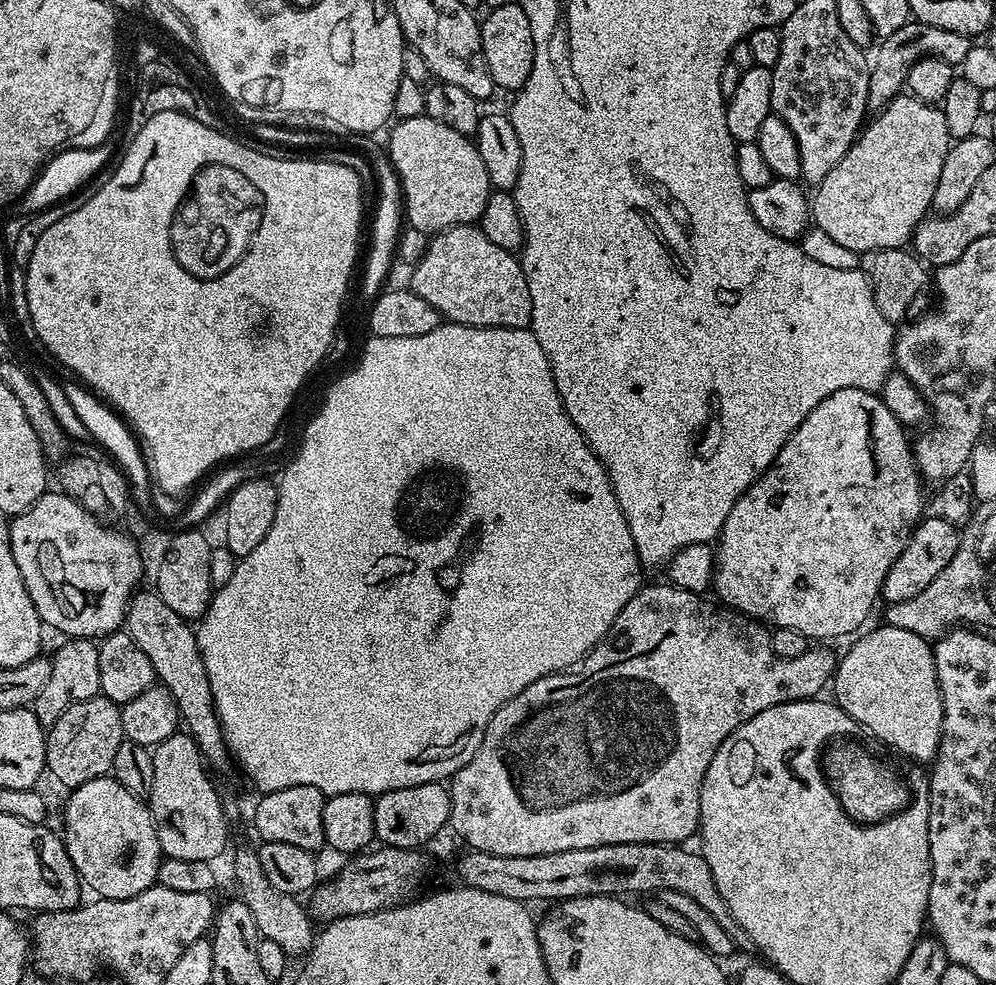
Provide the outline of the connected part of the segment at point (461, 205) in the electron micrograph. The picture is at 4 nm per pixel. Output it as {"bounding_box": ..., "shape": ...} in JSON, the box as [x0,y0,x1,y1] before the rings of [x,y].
{"bounding_box":[386,114,494,234],"shape":[[[427,114],[396,120],[391,128],[386,151],[403,188],[407,223],[429,234],[456,224],[476,224],[494,189],[475,143]]]}

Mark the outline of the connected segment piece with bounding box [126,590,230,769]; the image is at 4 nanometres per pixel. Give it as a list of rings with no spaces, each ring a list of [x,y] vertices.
[[[140,590],[128,602],[126,631],[138,642],[142,654],[150,658],[156,671],[156,680],[174,698],[176,709],[189,736],[194,738],[201,756],[213,769],[230,764],[230,753],[224,744],[224,731],[220,729],[220,719],[212,701],[210,682],[206,678],[206,666],[198,650],[198,642],[193,625],[183,620],[154,590]]]

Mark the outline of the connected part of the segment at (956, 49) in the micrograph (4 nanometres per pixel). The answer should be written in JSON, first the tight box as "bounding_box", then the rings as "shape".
{"bounding_box":[868,22,973,110],"shape":[[[909,22],[903,24],[894,34],[883,37],[879,41],[880,49],[876,52],[876,61],[871,61],[868,69],[868,107],[872,110],[885,108],[895,96],[905,91],[910,74],[910,66],[925,56],[936,56],[947,64],[959,66],[962,58],[966,58],[966,50],[970,50],[973,41],[962,34],[954,34],[954,30],[942,30],[938,26]]]}

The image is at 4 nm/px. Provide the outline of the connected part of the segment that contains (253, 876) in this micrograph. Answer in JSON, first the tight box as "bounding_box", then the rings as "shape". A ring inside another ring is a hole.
{"bounding_box":[232,846,314,958],"shape":[[[242,846],[235,852],[232,874],[238,886],[237,895],[239,899],[250,906],[251,913],[254,914],[255,925],[258,926],[261,937],[278,943],[278,946],[282,946],[289,957],[294,958],[296,954],[307,953],[311,949],[314,939],[313,921],[305,907],[303,910],[300,906],[301,901],[299,899],[283,895],[267,881],[266,874],[263,873],[259,851],[255,847]]]}

